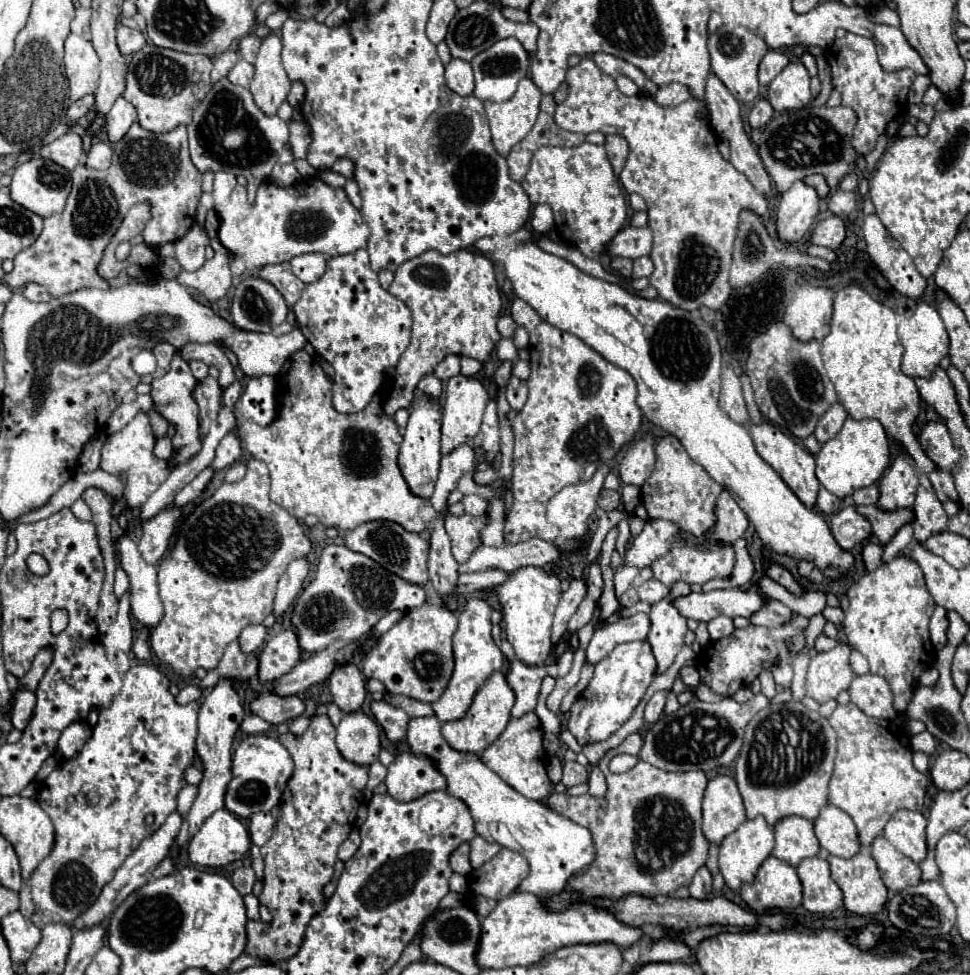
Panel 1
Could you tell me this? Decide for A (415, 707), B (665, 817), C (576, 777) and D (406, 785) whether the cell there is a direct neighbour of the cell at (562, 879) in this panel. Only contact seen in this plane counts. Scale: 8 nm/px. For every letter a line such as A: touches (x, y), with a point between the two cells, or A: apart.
A: touches (422, 716)
B: touches (585, 828)
C: apart
D: touches (435, 764)

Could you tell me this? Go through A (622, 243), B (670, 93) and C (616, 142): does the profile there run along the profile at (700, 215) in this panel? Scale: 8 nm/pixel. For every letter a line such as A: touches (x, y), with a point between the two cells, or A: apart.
A: touches (652, 238)
B: touches (669, 105)
C: touches (627, 144)

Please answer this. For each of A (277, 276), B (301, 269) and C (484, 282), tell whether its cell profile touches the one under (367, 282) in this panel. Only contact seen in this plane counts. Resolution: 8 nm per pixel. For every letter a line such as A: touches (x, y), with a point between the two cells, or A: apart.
A: touches (300, 296)
B: touches (321, 275)
C: touches (411, 325)

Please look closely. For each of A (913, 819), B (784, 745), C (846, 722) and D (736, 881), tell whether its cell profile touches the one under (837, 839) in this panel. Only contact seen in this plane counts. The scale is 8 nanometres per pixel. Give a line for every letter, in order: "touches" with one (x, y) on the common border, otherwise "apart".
A: apart
B: touches (819, 812)
C: touches (851, 820)
D: apart

